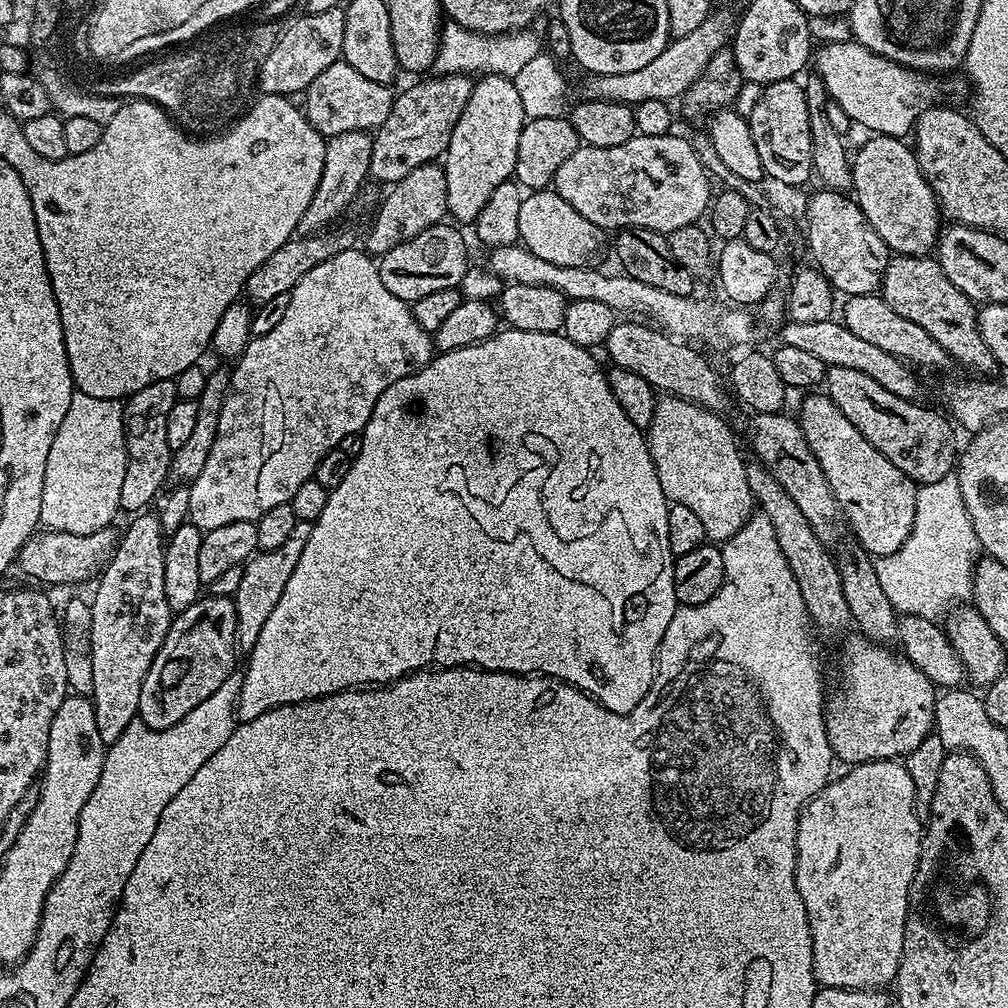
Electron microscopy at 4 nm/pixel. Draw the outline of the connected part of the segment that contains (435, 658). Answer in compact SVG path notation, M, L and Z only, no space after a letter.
M505 327L497 331L495 336L486 338L474 346L462 346L462 350L450 350L433 355L432 360L422 370L394 382L390 390L378 398L374 406L374 414L366 422L363 432L359 433L360 453L352 456L350 474L346 479L331 489L328 501L310 530L310 538L306 542L306 550L302 550L302 558L298 558L298 566L294 566L294 574L286 581L286 590L282 590L282 598L278 598L278 606L274 606L270 618L262 625L262 634L258 634L258 642L254 642L254 650L247 653L248 668L243 669L244 681L240 687L240 703L236 705L236 719L243 722L250 718L258 718L258 714L266 714L266 710L277 708L283 704L301 704L303 700L316 700L319 696L329 696L335 692L347 692L365 686L387 686L393 680L401 680L414 672L436 665L441 667L477 666L485 671L513 672L515 674L541 674L553 676L557 681L573 684L588 696L593 696L606 710L614 714L630 714L642 698L650 690L652 680L656 676L656 654L660 651L660 643L666 634L666 626L670 626L670 618L674 618L677 610L674 594L674 557L670 550L670 534L668 533L668 509L670 501L662 492L658 480L658 472L651 460L647 435L626 418L626 410L618 406L618 398L614 398L614 390L610 390L605 369L600 369L598 361L587 348L570 342L560 332L550 334L530 334L530 330L518 330Z

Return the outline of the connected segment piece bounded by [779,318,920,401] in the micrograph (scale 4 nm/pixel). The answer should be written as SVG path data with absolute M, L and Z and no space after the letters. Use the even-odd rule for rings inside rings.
M837 319L823 320L822 322L794 323L787 321L780 329L779 341L788 346L795 346L807 351L814 358L819 358L825 367L845 366L852 370L860 370L874 378L880 386L884 386L890 394L900 398L917 401L920 396L920 382L916 378L917 373L902 360L894 358L878 346L855 337L850 330L846 330L844 324Z

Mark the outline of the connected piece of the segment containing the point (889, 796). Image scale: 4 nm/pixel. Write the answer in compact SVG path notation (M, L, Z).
M899 759L872 760L868 764L849 767L847 771L845 776L838 777L839 775L837 775L835 778L829 779L824 789L804 805L800 816L796 819L796 889L806 906L808 915L810 938L812 939L812 969L817 985L826 988L849 988L850 990L866 990L867 988L884 990L895 981L896 971L900 968L902 938L908 913L908 891L912 885L920 857L922 820L918 815L914 782L910 782L910 774Z

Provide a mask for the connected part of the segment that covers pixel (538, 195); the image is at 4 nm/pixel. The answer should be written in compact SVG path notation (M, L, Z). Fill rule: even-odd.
M555 189L529 191L518 210L518 232L521 245L532 254L558 266L589 267L600 260L610 246L607 229L582 217Z

